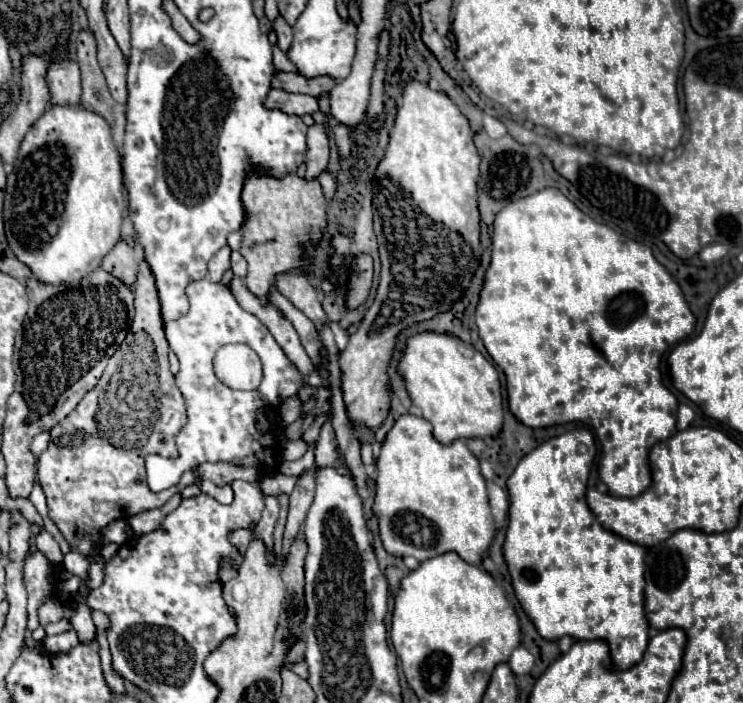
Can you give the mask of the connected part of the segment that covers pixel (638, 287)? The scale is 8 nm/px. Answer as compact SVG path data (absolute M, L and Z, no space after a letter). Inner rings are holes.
M545 188L531 196L525 196L523 200L515 200L515 202L507 204L507 208L503 208L499 212L499 216L495 216L495 222L493 222L491 264L485 272L483 288L479 292L475 322L479 328L479 338L483 340L489 356L503 370L503 374L507 378L509 410L521 424L525 424L529 428L547 428L547 426L567 424L567 422L587 424L595 432L599 446L601 446L599 478L609 488L609 494L621 496L621 498L631 498L631 496L639 496L641 492L645 492L649 488L649 484L651 484L649 462L647 462L649 450L653 448L655 442L667 440L669 436L675 434L675 416L677 416L677 400L661 384L659 356L661 356L661 352L665 352L665 348L677 344L679 340L683 340L685 336L689 336L693 332L695 316L687 308L683 292L677 286L677 282L655 260L653 252L647 246L617 234L615 230L611 230L605 224L597 224L593 218L583 214L569 198L565 198L557 188Z

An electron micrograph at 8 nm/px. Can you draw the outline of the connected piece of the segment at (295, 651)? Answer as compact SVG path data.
M301 636L301 638L297 638L297 640L289 646L289 650L287 650L287 660L289 660L289 662L299 662L299 660L303 660L303 652L305 652L305 638Z

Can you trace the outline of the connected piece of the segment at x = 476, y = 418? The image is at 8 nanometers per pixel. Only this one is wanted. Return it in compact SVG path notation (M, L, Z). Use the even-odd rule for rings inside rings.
M431 330L413 334L401 352L397 372L405 382L411 402L431 422L433 436L441 444L449 444L455 438L493 436L501 430L503 406L499 374L469 342Z

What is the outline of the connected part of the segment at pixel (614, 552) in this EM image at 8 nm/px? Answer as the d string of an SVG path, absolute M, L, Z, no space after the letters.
M575 428L543 442L517 464L507 480L509 524L503 556L515 596L543 640L561 640L563 636L581 642L603 640L609 644L611 668L627 670L643 658L649 642L649 626L643 608L645 550L639 544L603 530L591 514L585 502L585 486L595 452L597 446L591 430Z

